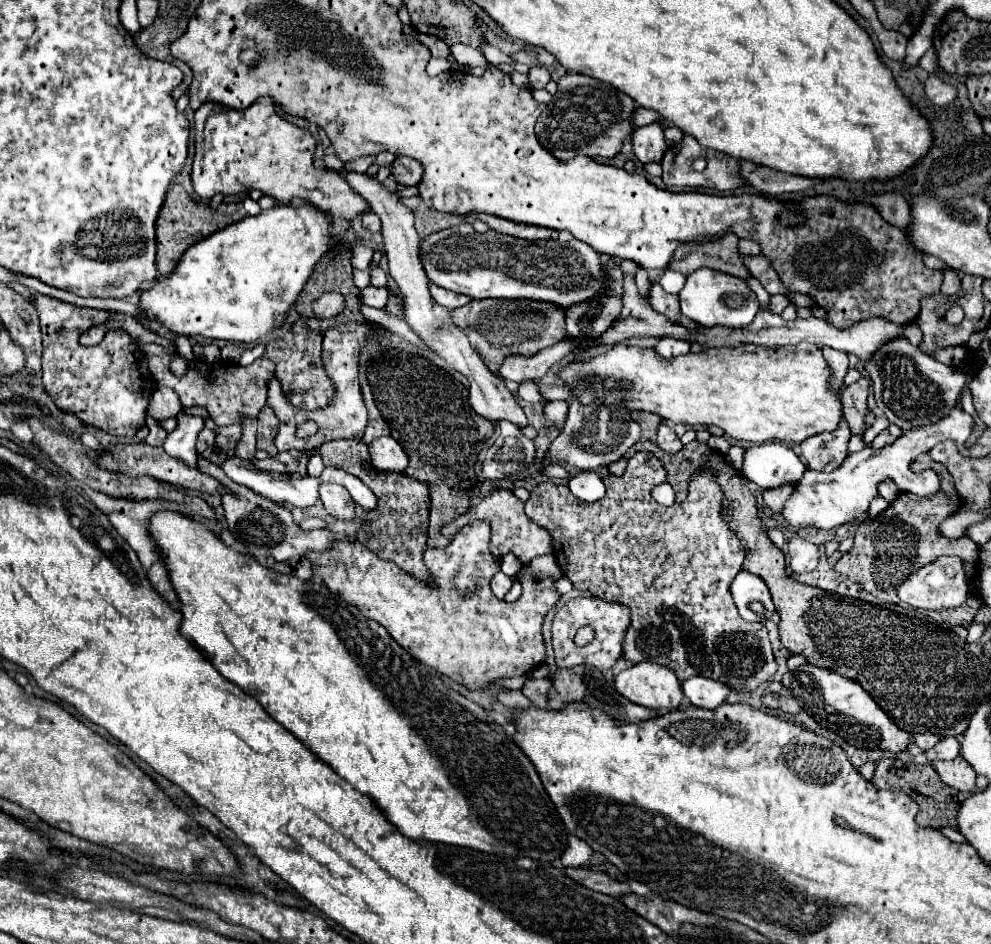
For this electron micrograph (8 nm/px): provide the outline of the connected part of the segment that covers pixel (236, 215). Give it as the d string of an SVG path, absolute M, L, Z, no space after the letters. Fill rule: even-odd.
M173 184L165 196L163 208L159 210L159 220L155 226L155 236L157 236L157 270L167 276L173 272L173 268L179 262L179 256L189 248L189 244L199 242L203 238L207 238L209 234L213 234L219 228L225 228L231 222L237 222L241 218L245 218L245 210L241 204L223 204L217 210L211 210L207 204L195 202L193 198L189 198L189 194L183 190L181 184Z

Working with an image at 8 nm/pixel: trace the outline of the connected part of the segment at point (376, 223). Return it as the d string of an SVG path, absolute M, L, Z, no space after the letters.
M367 212L363 218L363 226L369 230L369 232L381 232L381 220L375 212Z

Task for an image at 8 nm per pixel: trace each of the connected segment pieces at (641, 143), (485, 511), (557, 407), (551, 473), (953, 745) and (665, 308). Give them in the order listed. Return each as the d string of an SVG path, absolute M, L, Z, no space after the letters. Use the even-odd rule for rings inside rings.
M647 124L633 132L633 152L639 162L661 162L667 144L663 140L663 124Z
M499 488L489 498L475 502L463 516L457 516L455 520L449 520L447 524L443 524L443 536L451 536L453 538L465 524L471 524L475 520L487 520L491 524L491 550L493 550L495 558L501 558L501 556L513 552L523 564L527 564L527 562L531 562L537 556L553 552L551 534L545 528L539 528L531 518L525 516L523 502L517 500L511 490Z
M545 402L543 418L553 426L561 426L563 420L567 418L567 402Z
M549 464L547 468L543 468L543 474L549 476L549 478L561 478L561 480L569 480L571 478L571 474L563 466L555 466L555 464Z
M943 738L939 744L935 744L929 752L929 760L955 760L959 756L959 740L957 738Z
M651 284L647 300L649 300L649 304L651 304L659 314L663 314L665 318L669 318L671 322L689 326L691 330L697 328L697 324L695 324L693 320L687 320L687 318L679 312L679 298L677 298L677 294L665 292L665 290L661 288L661 284Z

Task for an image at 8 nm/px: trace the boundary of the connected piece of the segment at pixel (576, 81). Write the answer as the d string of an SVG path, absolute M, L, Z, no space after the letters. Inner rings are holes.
M565 74L559 80L557 94L541 112L535 124L535 134L543 148L561 160L575 158L575 154L591 158L611 158L621 152L623 138L633 132L629 120L633 110L635 102L611 84L605 84L585 74Z

